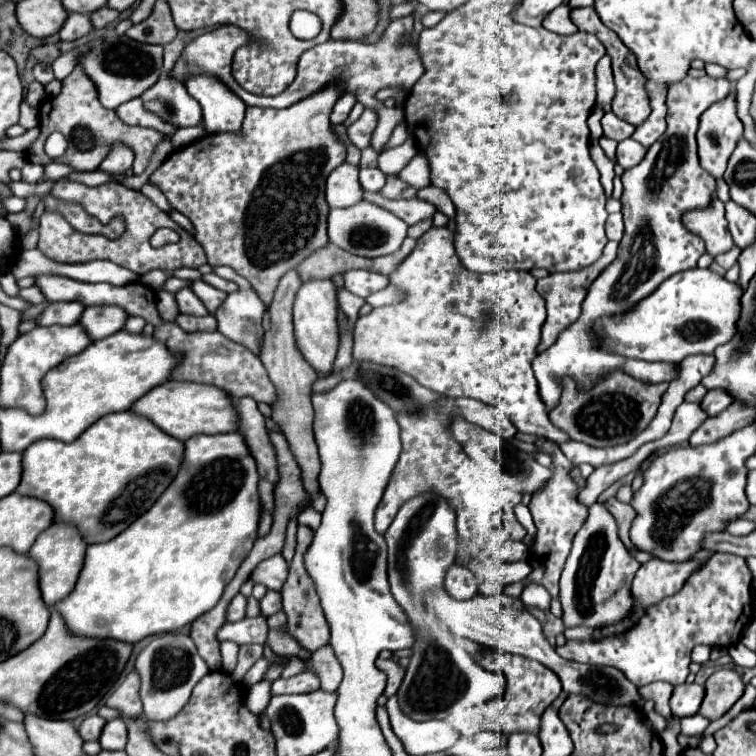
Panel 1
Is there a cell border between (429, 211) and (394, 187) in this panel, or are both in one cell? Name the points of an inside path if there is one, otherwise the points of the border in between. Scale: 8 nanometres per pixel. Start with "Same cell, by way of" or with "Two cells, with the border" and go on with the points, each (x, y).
Two cells, with the border (379, 192), (383, 197), (392, 200), (410, 199), (415, 198), (416, 196)

